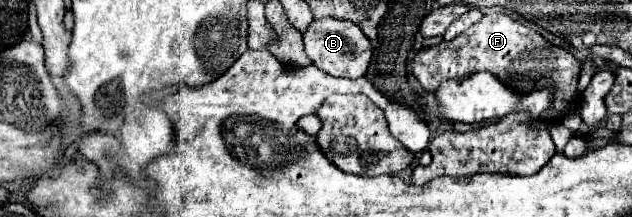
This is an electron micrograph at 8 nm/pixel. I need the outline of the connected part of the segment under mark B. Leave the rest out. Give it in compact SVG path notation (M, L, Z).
M323 17L319 21L313 21L309 29L303 35L305 41L305 51L311 57L313 65L317 65L321 71L333 75L333 77L347 77L347 79L357 79L365 75L373 47L365 33L353 23L353 21L339 21L333 17Z

